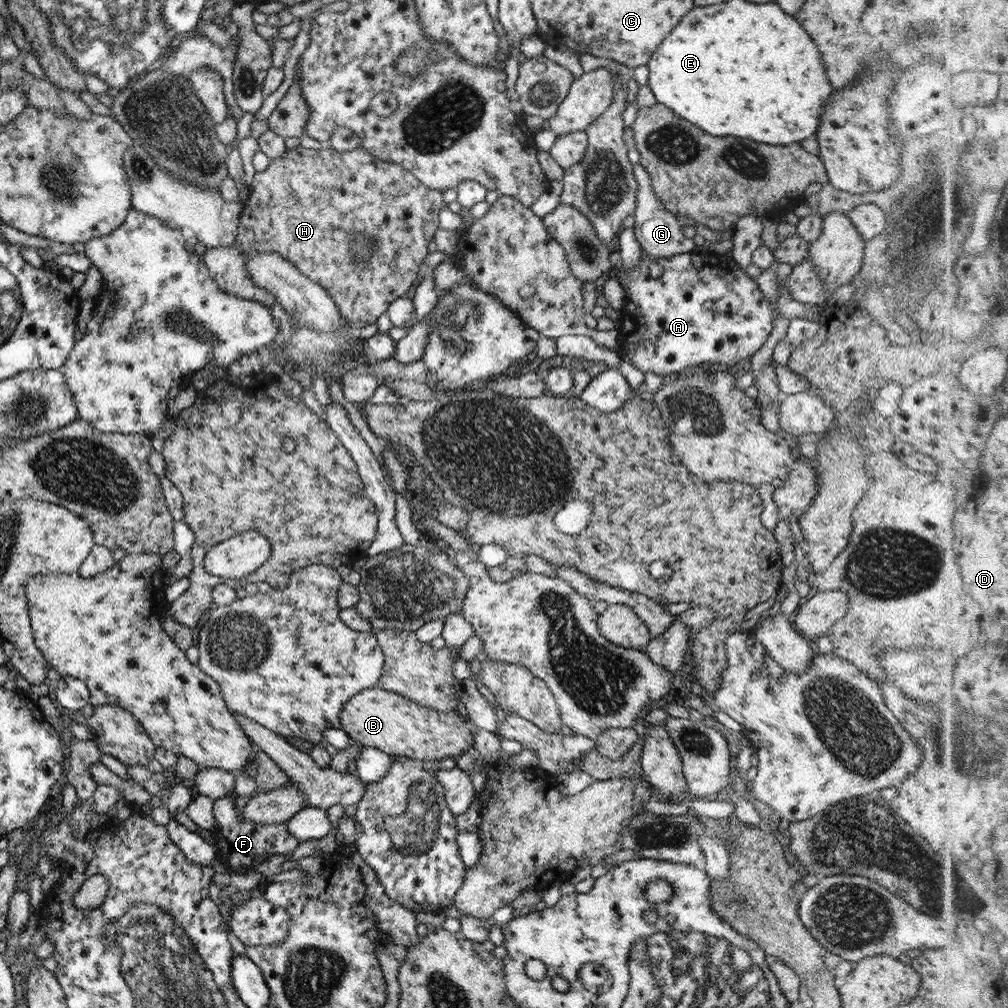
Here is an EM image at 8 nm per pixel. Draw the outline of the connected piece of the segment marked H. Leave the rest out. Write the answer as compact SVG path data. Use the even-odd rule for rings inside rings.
M329 144L319 151L299 145L293 149L286 148L283 156L271 158L265 170L254 173L247 189L234 245L214 249L206 247L204 252L203 263L215 285L237 298L259 300L266 307L273 305L271 296L263 298L261 290L253 286L240 252L274 252L321 286L352 330L375 323L395 298L405 296L417 276L419 264L428 253L427 244L438 229L438 212L443 204L441 191L423 186L402 166L379 160L362 148L339 152Z

